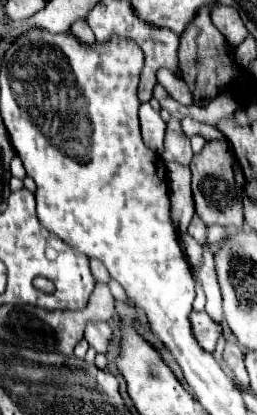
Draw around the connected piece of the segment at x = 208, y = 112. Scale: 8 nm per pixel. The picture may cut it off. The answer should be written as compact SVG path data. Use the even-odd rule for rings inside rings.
M155 85L155 93L153 93L155 99L159 99L163 105L163 109L167 109L175 119L183 119L183 117L192 117L195 120L215 126L222 118L229 117L234 114L239 107L238 96L233 92L227 91L221 93L219 97L212 99L209 104L203 106L198 105L181 105L179 101L175 101L167 91L165 87L161 85Z

